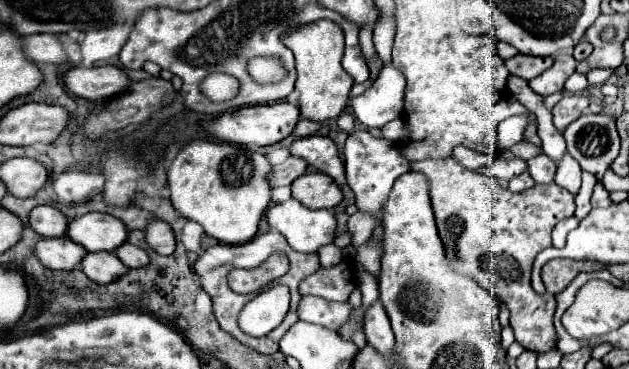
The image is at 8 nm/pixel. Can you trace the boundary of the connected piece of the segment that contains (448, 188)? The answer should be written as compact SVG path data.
M453 156L413 162L411 170L425 174L429 180L433 216L453 268L473 276L497 300L507 304L515 340L523 344L525 350L547 352L555 348L555 297L549 293L533 292L529 268L533 266L535 256L543 248L551 246L551 230L555 224L573 216L573 194L557 184L535 184L523 192L509 192L507 188L501 188L489 174L463 168Z

